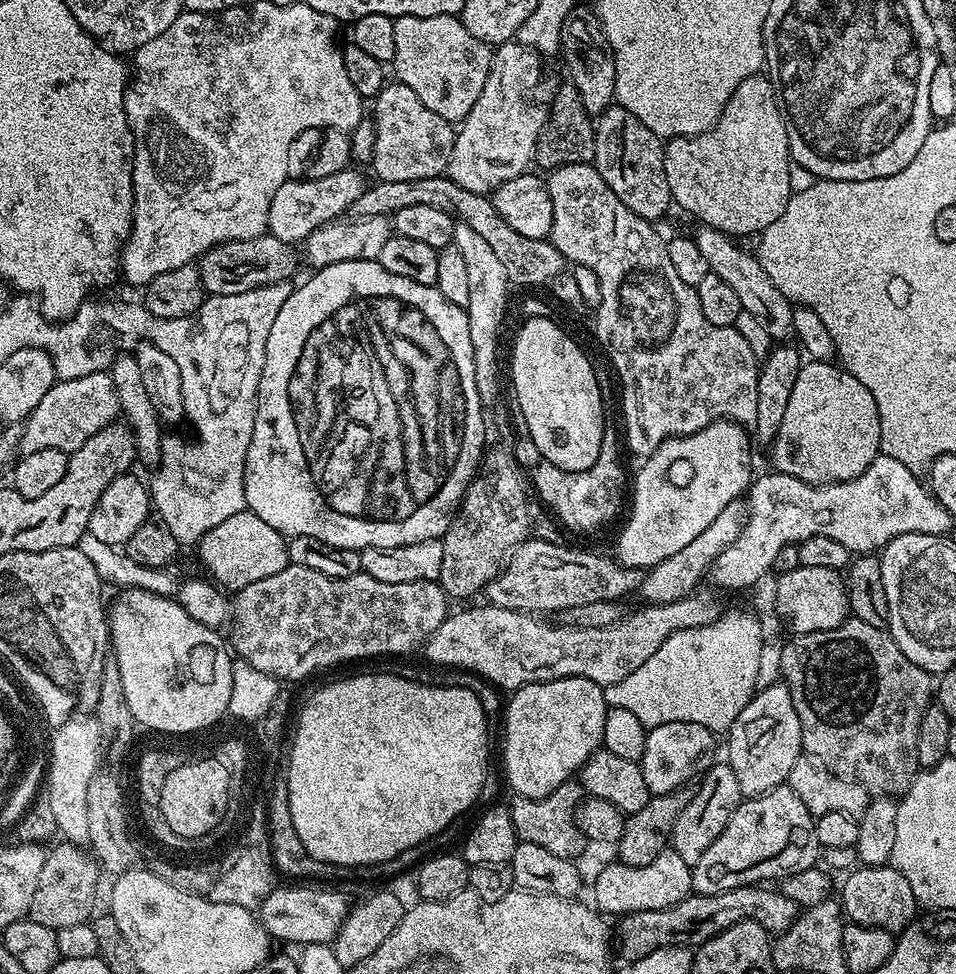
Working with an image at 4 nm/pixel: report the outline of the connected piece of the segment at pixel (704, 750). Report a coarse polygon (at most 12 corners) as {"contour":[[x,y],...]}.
{"contour":[[675,720],[648,729],[638,763],[649,793],[684,786],[711,758],[713,732]]}

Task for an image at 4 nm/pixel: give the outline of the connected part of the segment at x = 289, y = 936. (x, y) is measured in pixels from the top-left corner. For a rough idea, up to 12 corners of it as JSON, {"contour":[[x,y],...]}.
{"contour":[[273,887],[258,919],[273,941],[331,944],[350,900]]}

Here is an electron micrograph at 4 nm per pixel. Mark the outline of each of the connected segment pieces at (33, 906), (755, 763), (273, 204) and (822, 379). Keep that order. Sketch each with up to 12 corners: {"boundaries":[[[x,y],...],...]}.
{"boundaries":[[[87,847],[47,849],[27,919],[87,924],[102,869]],[[788,685],[759,689],[728,729],[745,797],[781,787],[804,747]],[[349,166],[285,180],[267,231],[296,246],[343,217],[366,187]],[[805,363],[771,467],[840,484],[880,452],[874,394]]]}

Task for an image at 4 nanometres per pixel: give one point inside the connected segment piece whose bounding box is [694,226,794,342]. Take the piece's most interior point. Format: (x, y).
(741, 270)

